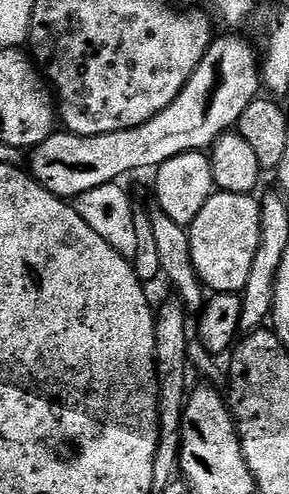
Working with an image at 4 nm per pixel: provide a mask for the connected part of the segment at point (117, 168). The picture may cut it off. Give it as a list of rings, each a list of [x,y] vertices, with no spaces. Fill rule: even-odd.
[[[244,38],[213,41],[182,92],[178,92],[166,109],[146,120],[146,124],[85,138],[67,132],[54,132],[31,151],[30,173],[38,184],[42,184],[42,188],[46,188],[46,192],[65,200],[74,200],[82,192],[90,192],[90,188],[120,182],[135,170],[152,172],[166,164],[166,160],[174,160],[174,156],[182,156],[191,150],[207,151],[235,127],[242,112],[246,112],[246,108],[250,108],[252,101],[261,93],[260,64],[257,47],[255,50]]]

